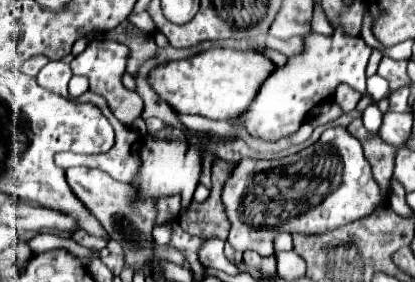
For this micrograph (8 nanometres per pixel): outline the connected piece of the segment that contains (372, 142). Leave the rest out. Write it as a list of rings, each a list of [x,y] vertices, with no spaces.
[[[355,119],[355,121],[347,127],[347,131],[351,131],[353,135],[357,135],[357,139],[361,141],[363,151],[365,151],[365,157],[367,157],[367,161],[369,161],[371,167],[373,167],[373,177],[375,177],[375,181],[381,185],[381,189],[383,189],[383,193],[385,193],[385,189],[387,189],[387,185],[389,185],[389,179],[391,179],[391,175],[393,175],[395,149],[389,147],[381,137],[369,133],[369,131],[363,127],[361,119]]]

